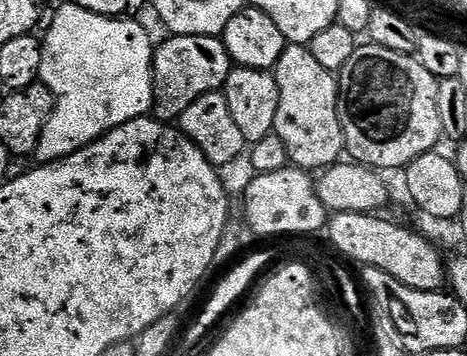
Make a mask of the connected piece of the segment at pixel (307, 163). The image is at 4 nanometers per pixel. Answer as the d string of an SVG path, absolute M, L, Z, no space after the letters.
M307 45L285 46L282 57L276 62L274 74L278 85L278 117L274 134L282 137L289 160L309 173L332 166L346 151L344 130L340 124L337 76L314 58Z

